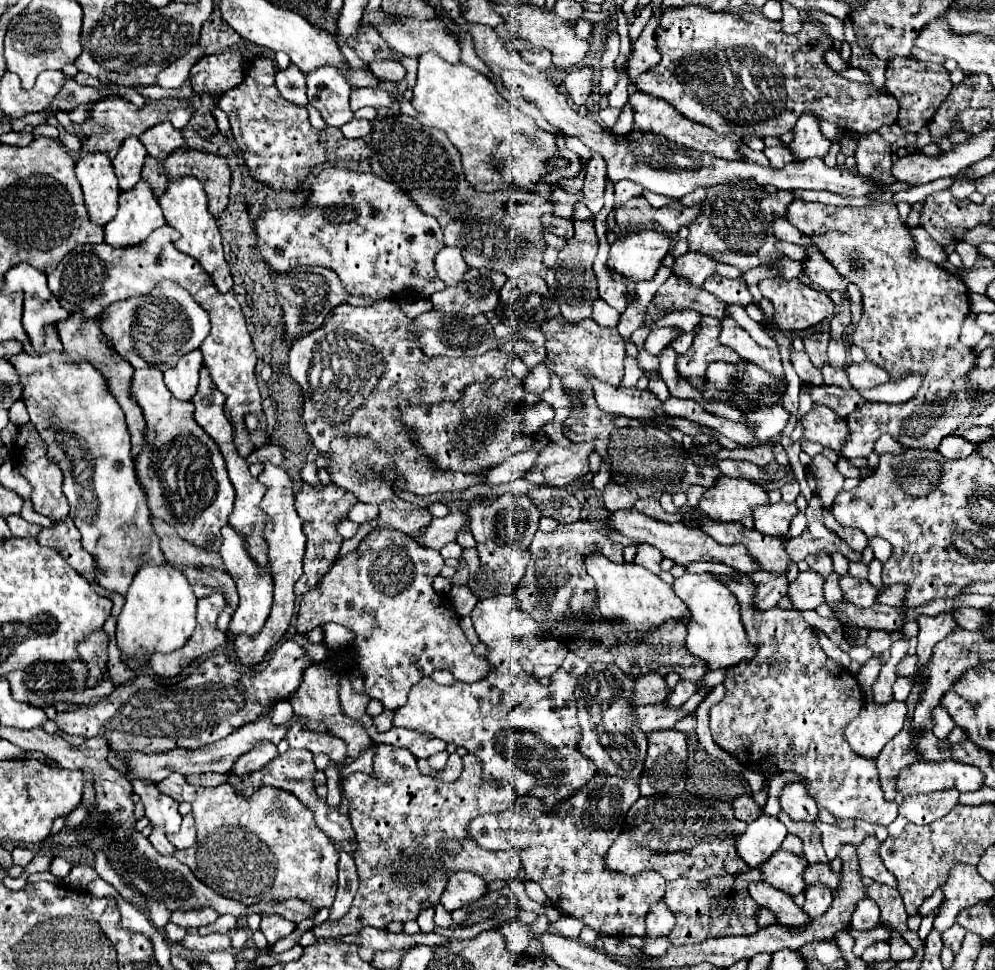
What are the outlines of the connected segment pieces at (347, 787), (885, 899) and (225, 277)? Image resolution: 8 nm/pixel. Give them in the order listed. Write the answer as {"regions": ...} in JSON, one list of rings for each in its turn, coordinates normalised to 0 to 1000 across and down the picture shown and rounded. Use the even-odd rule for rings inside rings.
{"regions":[[[[378,767],[376,777],[376,800],[368,800],[362,796],[350,798],[344,804],[344,821],[350,825],[350,839],[354,845],[354,854],[358,858],[360,866],[360,878],[356,882],[360,903],[362,903],[362,915],[356,924],[354,936],[344,944],[344,948],[336,955],[332,951],[326,951],[318,957],[314,957],[316,965],[320,967],[344,967],[350,963],[360,961],[366,955],[376,957],[388,957],[390,951],[400,948],[418,948],[424,928],[432,928],[436,932],[442,930],[442,922],[446,920],[448,907],[446,899],[450,897],[470,897],[480,903],[484,903],[490,911],[496,907],[511,907],[519,905],[525,897],[523,882],[519,878],[490,878],[482,874],[474,862],[470,860],[470,849],[482,839],[503,839],[515,833],[521,819],[513,808],[492,808],[484,804],[484,786],[476,777],[466,779],[466,794],[462,802],[454,808],[436,804],[432,800],[424,800],[418,790],[418,779],[410,775],[408,771],[398,771],[390,767]],[[448,864],[458,864],[464,870],[464,878],[460,882],[450,882],[442,876],[442,868]]],[[[876,911],[874,926],[884,934],[884,948],[894,951],[896,959],[911,959],[913,942],[909,938],[909,930],[905,928],[903,918],[888,911]]],[[[189,181],[189,184],[181,184],[181,186],[171,186],[169,188],[169,196],[159,204],[161,214],[165,219],[167,231],[177,235],[181,239],[181,245],[175,249],[175,254],[197,266],[201,270],[201,274],[213,285],[213,291],[217,293],[217,297],[227,303],[233,299],[233,285],[231,285],[231,276],[225,268],[225,260],[223,260],[223,247],[221,247],[221,237],[217,233],[217,225],[209,219],[209,208],[207,208],[207,200],[203,198],[203,190],[199,190],[201,186]]]]}

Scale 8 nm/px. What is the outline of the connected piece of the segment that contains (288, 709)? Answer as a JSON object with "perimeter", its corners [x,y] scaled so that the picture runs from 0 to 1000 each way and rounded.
{"perimeter":[[[282,722],[276,726],[271,735],[271,740],[275,747],[287,746],[294,737],[293,727],[289,722]]]}

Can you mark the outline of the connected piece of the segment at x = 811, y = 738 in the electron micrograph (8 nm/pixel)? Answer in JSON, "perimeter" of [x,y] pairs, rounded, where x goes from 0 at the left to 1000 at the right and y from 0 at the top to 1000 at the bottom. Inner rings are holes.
{"perimeter":[[[716,592],[720,598],[724,598],[726,602],[734,604],[736,612],[742,614],[744,623],[748,623],[748,647],[752,652],[752,658],[758,662],[758,664],[764,664],[762,672],[760,672],[760,678],[756,678],[752,685],[742,685],[740,689],[734,689],[730,693],[730,699],[728,699],[728,709],[730,709],[730,718],[714,732],[714,755],[716,755],[716,761],[718,765],[728,771],[732,777],[736,777],[740,784],[744,784],[750,792],[756,792],[760,796],[790,796],[790,794],[796,794],[796,796],[802,796],[806,798],[812,806],[810,806],[810,812],[814,816],[814,821],[828,833],[832,833],[836,837],[838,843],[864,843],[864,845],[870,845],[870,847],[876,847],[876,849],[886,849],[886,852],[892,852],[894,847],[901,845],[903,841],[903,831],[901,827],[892,827],[888,825],[886,821],[886,812],[884,812],[884,806],[882,806],[882,792],[880,792],[880,784],[878,781],[868,781],[868,779],[862,779],[860,775],[856,775],[856,771],[852,771],[852,765],[848,763],[848,751],[854,746],[854,742],[864,734],[866,726],[868,726],[868,718],[866,718],[866,711],[860,703],[860,699],[846,687],[842,687],[840,682],[836,682],[828,670],[822,666],[822,660],[820,660],[820,654],[818,654],[818,647],[812,645],[812,641],[808,639],[808,635],[804,633],[804,629],[786,629],[782,625],[774,627],[774,629],[762,629],[760,623],[758,623],[758,612],[760,612],[760,606],[754,598],[754,594],[750,592],[744,592],[744,594],[720,594]]]}

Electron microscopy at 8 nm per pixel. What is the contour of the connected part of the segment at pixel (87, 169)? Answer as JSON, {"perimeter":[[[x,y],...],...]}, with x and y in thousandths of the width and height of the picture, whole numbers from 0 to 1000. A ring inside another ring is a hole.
{"perimeter":[[[109,159],[84,161],[76,169],[76,184],[84,196],[88,223],[94,231],[105,233],[117,223],[119,214],[119,186]]]}

